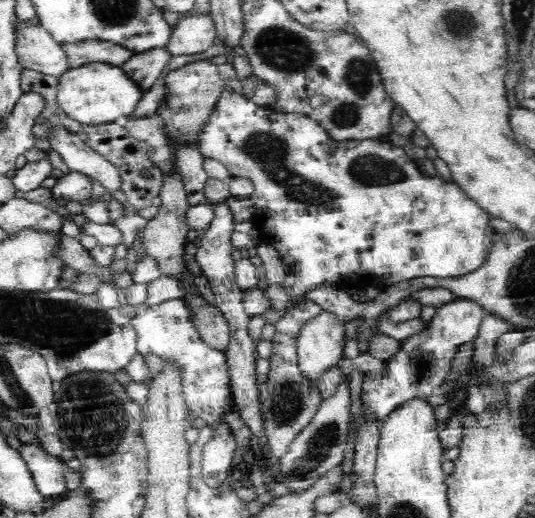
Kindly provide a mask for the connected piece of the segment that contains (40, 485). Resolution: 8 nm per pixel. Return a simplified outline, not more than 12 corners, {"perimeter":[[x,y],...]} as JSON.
{"perimeter":[[41,446],[17,452],[33,488],[48,498],[68,494],[60,458]]}

